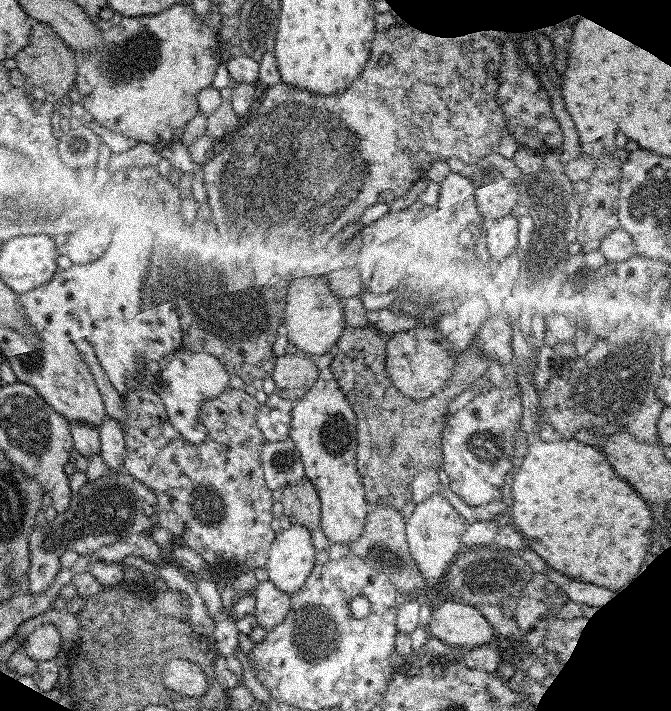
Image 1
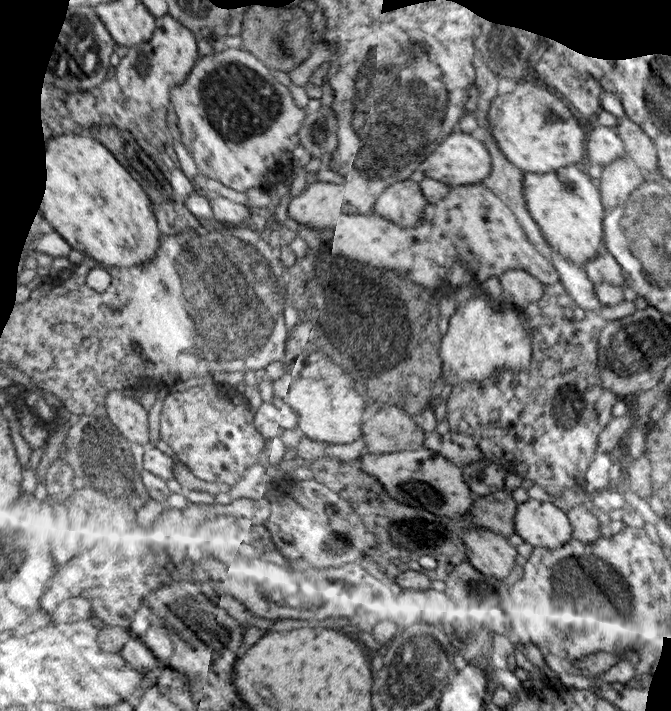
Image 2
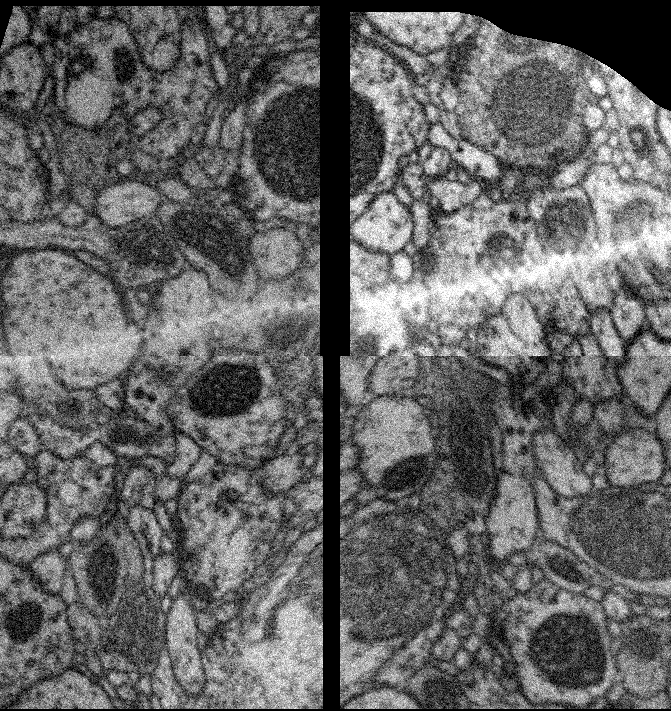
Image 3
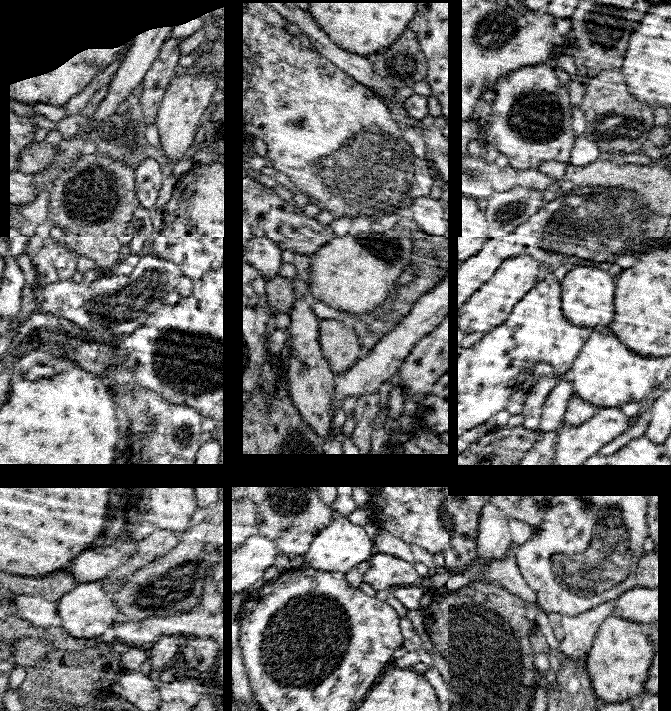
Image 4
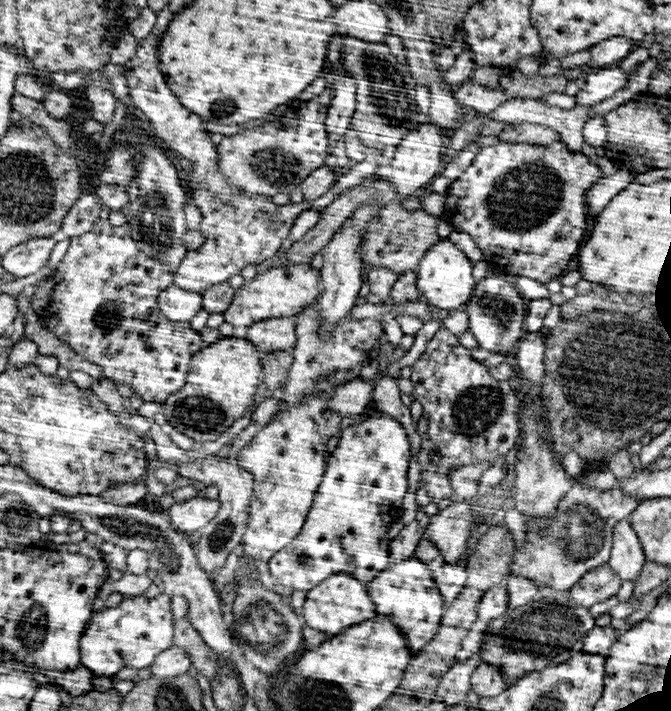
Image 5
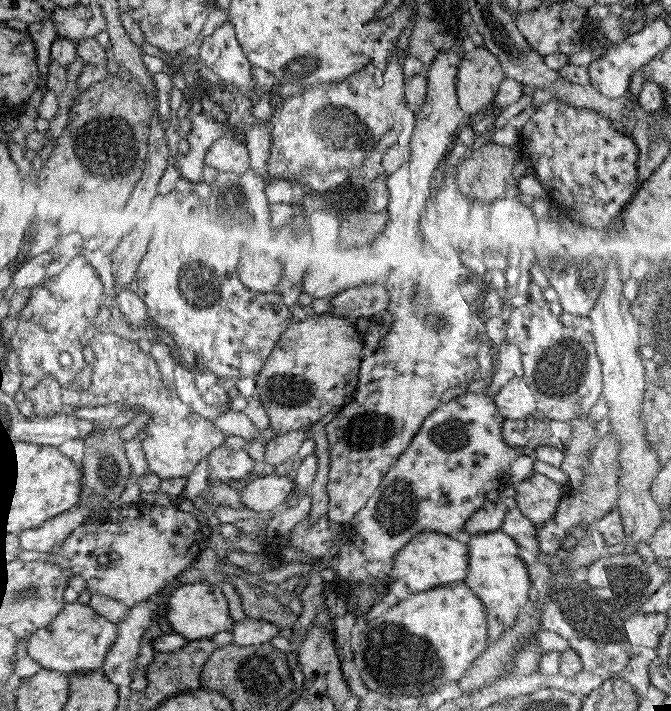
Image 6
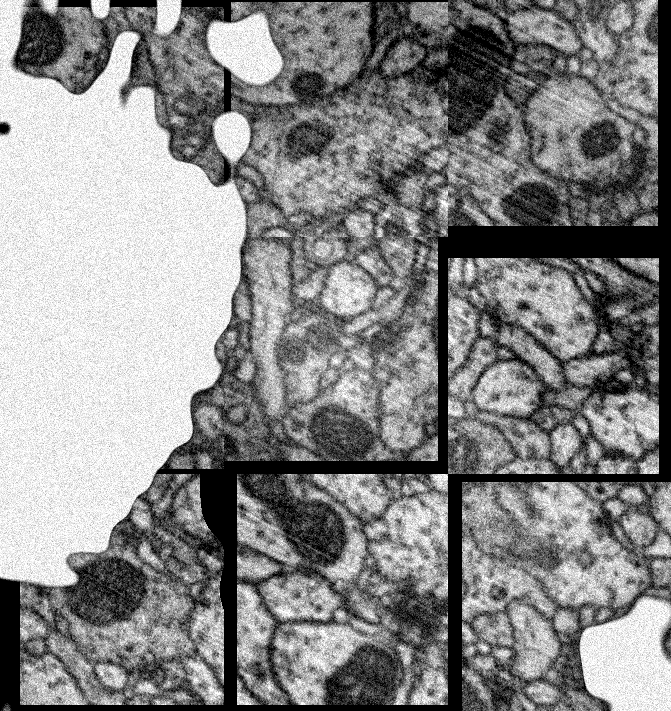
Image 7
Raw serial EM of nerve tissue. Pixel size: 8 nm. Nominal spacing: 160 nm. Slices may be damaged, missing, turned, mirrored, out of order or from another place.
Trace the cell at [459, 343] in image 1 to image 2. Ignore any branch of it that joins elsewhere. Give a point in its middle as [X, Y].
[257, 485]

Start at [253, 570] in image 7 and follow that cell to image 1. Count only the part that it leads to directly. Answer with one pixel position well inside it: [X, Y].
[111, 438]

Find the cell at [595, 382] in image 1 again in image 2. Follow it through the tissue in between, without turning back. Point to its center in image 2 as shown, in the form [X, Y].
[203, 617]

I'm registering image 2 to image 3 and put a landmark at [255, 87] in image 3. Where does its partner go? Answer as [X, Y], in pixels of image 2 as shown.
[604, 661]

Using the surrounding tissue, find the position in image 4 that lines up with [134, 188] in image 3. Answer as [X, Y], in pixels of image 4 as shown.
[115, 639]

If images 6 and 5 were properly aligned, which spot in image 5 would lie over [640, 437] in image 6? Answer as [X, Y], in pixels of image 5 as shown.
[548, 479]

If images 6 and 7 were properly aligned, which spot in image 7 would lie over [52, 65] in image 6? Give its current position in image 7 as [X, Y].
[144, 504]

